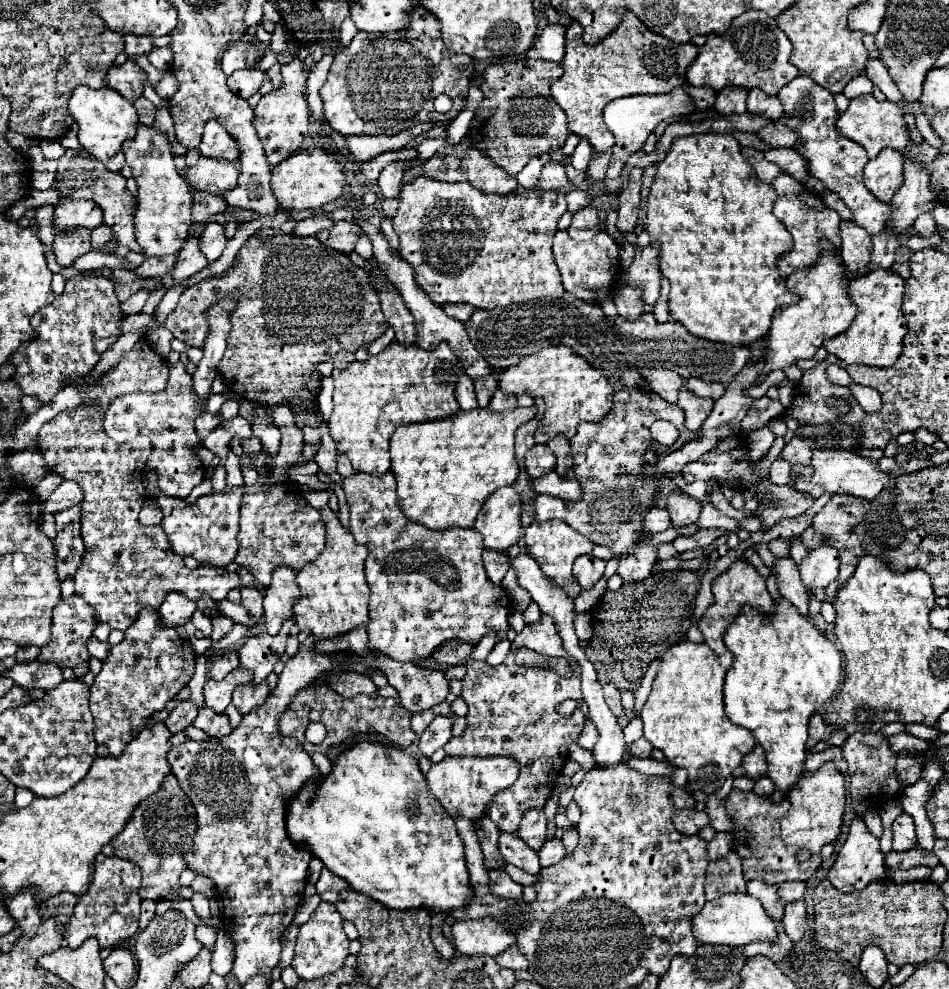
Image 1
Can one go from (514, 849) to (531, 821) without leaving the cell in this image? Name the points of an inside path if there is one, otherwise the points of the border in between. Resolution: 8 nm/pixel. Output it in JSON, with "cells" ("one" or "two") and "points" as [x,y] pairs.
{"cells":"two","points":[[517,833],[517,835],[523,840],[523,843],[526,843],[532,850],[537,851]]}

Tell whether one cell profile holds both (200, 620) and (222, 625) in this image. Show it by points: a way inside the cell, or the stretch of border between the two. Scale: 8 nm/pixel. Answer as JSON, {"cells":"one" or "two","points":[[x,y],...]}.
{"cells":"two","points":[[210,637],[213,630],[211,617]]}

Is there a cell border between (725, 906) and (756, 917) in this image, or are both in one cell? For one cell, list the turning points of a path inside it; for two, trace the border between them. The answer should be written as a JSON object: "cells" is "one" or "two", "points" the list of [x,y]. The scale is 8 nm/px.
{"cells":"one","points":[[741,912]]}

